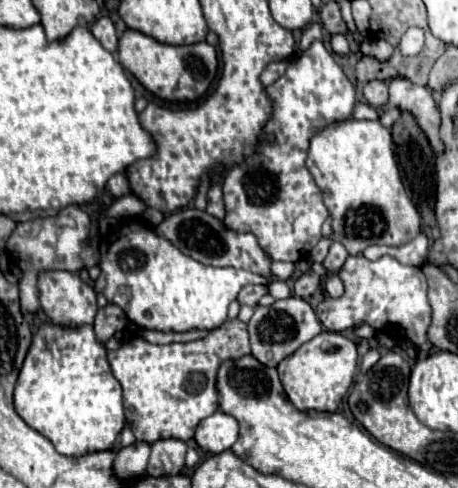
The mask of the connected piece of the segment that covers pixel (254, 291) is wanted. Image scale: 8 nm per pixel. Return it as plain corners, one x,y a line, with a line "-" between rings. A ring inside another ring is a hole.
246,285
246,287
240,291
238,301
240,301
242,305
252,305
252,307
256,307
258,301
260,301
260,297
266,295
266,293
268,293
268,287
266,287
266,285

